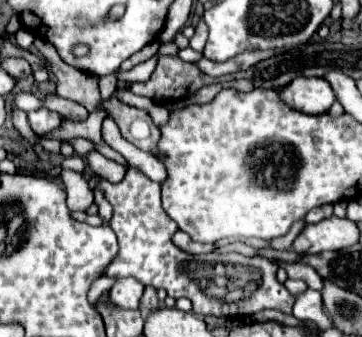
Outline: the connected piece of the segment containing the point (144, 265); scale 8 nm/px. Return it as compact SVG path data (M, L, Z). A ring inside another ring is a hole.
M130 166L126 172L126 178L120 184L110 184L106 180L100 182L104 190L106 200L114 206L114 214L110 218L110 228L118 236L120 252L112 260L112 264L106 268L106 276L114 278L136 278L144 286L164 288L168 296L172 298L190 298L194 304L194 312L198 316L222 316L222 318L240 318L240 316L252 316L256 312L274 308L284 314L292 314L294 296L276 280L278 266L266 258L254 256L242 256L238 252L230 254L188 254L172 244L172 236L178 230L174 220L170 216L166 218L164 208L160 204L160 184L152 182L148 176L144 176L138 168ZM216 266L224 266L226 280L216 280ZM228 282L226 288L222 288L222 296L216 296L212 288L216 290L216 284Z

